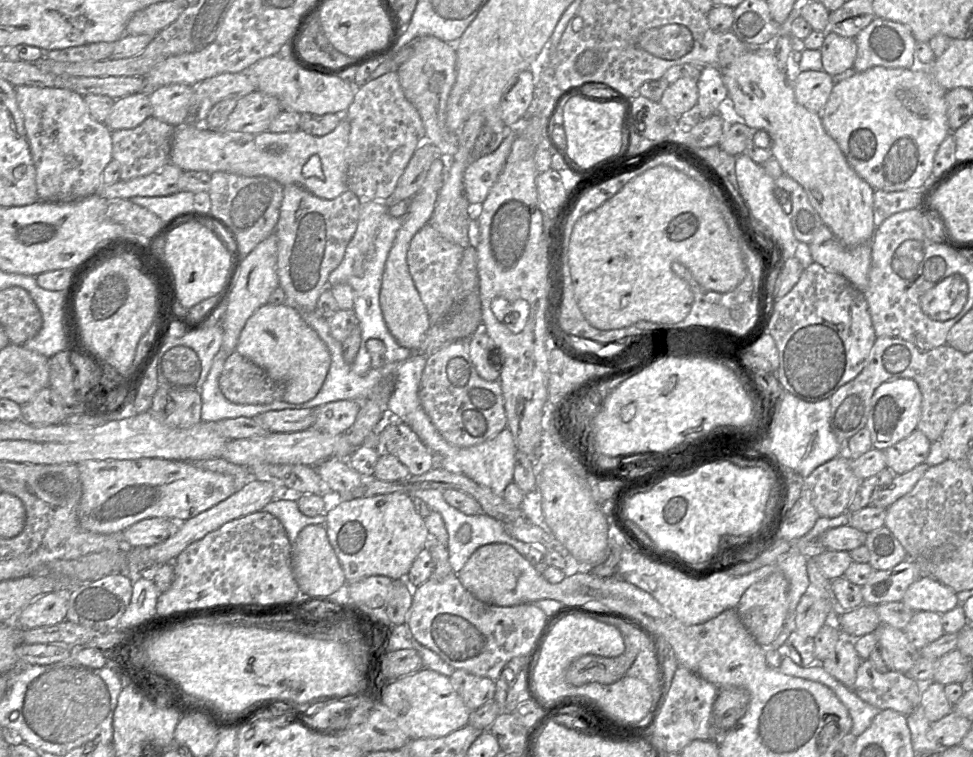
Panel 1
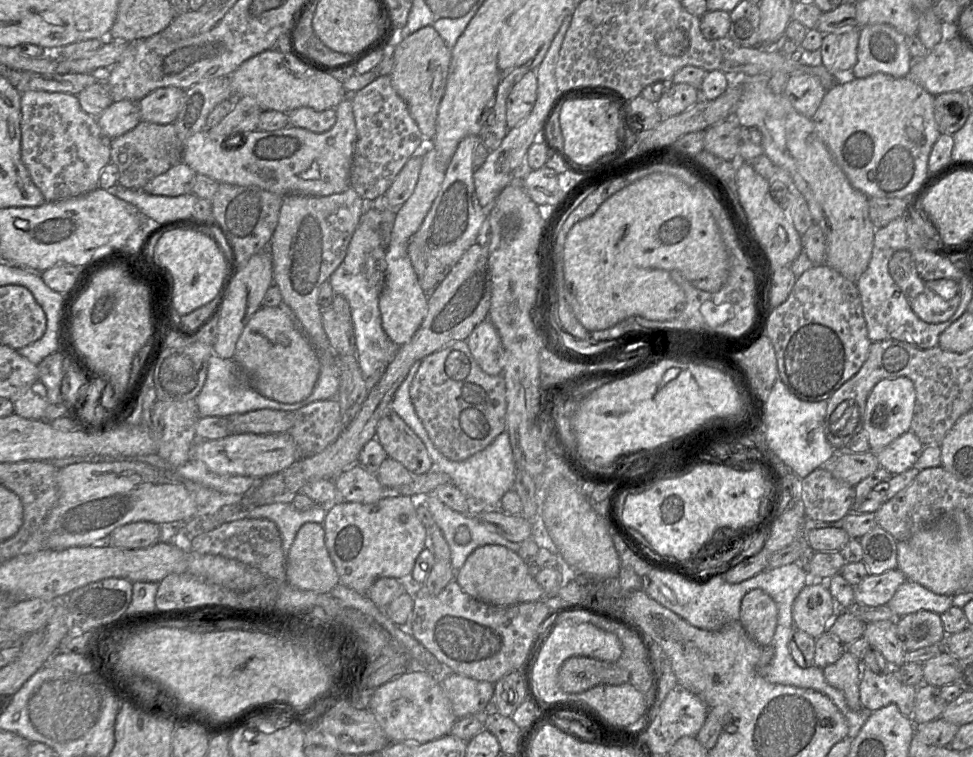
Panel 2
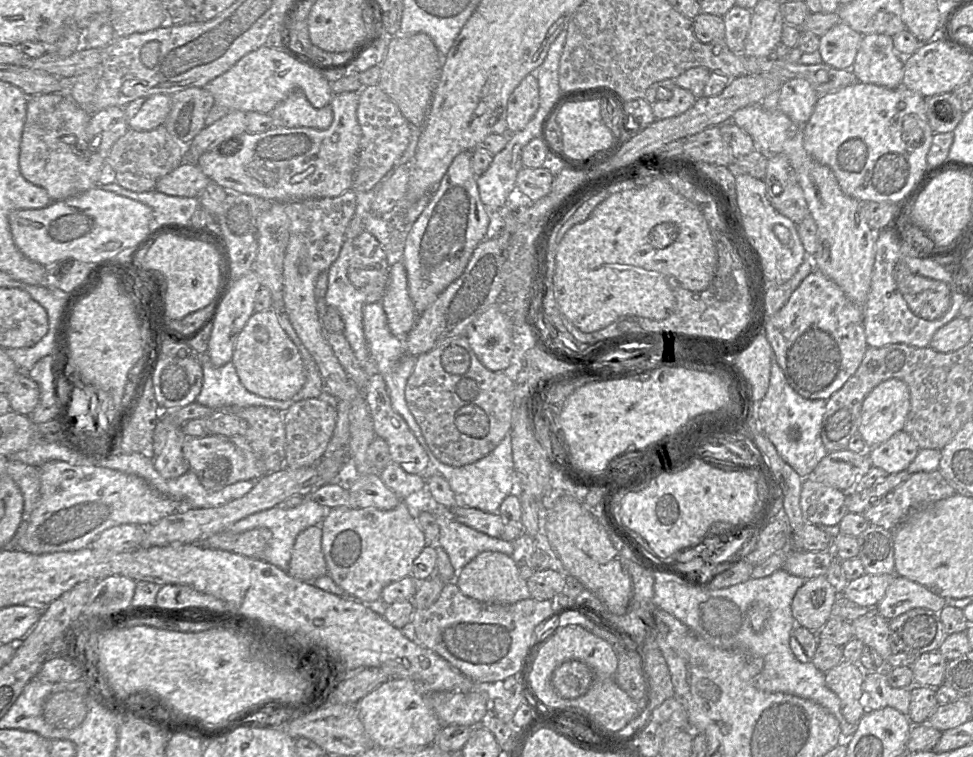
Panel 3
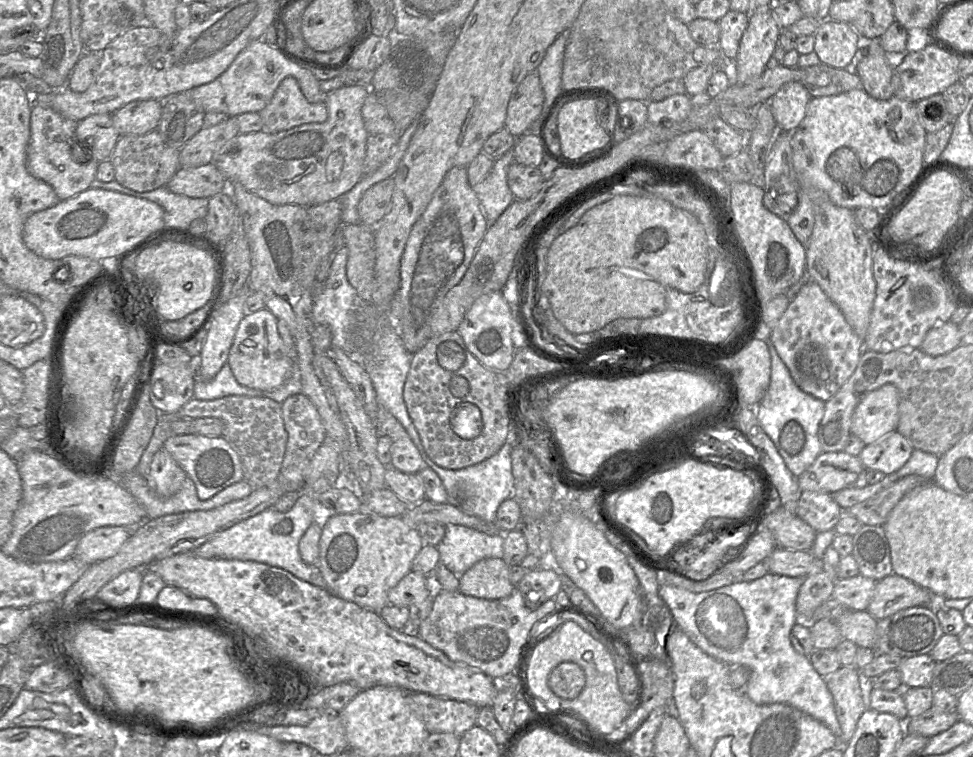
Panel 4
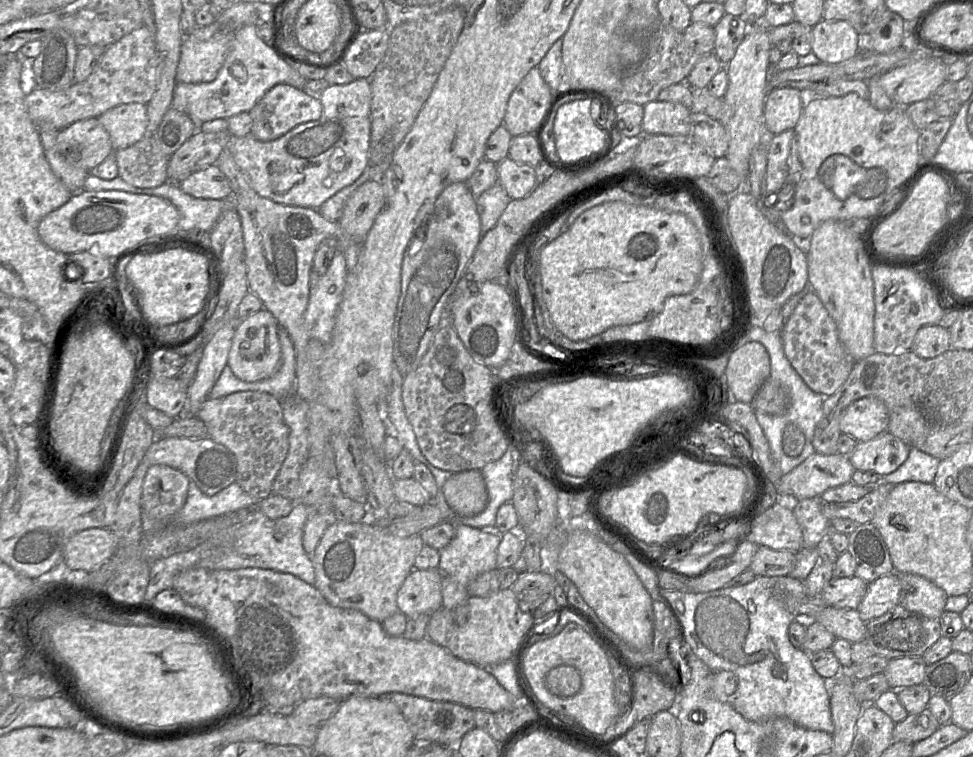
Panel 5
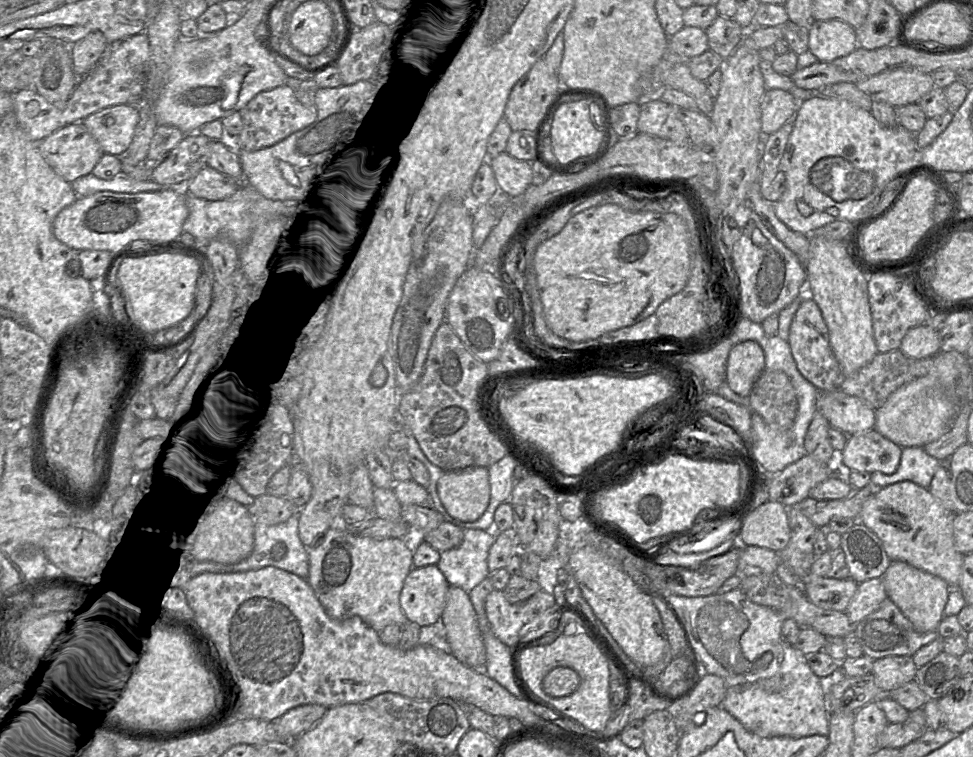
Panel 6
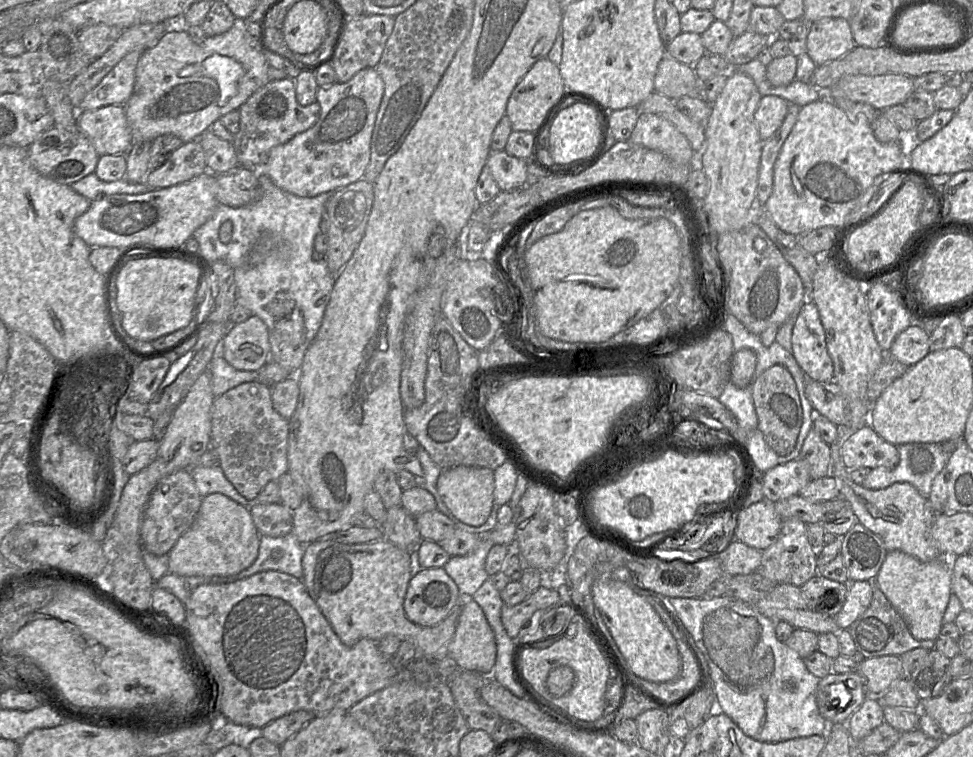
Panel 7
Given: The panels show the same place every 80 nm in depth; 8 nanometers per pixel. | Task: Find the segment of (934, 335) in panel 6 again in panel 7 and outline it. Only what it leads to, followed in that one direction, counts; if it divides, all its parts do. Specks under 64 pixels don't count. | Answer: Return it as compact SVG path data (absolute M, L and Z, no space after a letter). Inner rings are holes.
M911 325L894 339L887 354L910 367L929 352L929 335L920 326Z

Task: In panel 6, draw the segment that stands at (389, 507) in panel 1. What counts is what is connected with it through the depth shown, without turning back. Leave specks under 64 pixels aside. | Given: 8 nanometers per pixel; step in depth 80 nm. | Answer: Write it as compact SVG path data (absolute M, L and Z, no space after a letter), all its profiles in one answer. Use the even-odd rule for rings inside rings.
M331 527L308 548L308 556L309 575L306 580L327 614L333 619L345 620L359 616L378 633L390 624L403 627L409 622L401 609L400 593L407 575L414 566L412 551L404 539L373 539L354 535L345 527Z

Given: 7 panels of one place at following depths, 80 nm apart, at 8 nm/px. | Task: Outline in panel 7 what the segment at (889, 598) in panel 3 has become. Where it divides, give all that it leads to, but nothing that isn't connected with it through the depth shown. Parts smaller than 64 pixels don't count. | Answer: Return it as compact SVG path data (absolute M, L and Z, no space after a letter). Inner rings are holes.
M853 581L848 584L845 603L834 619L840 629L847 629L871 603L874 581Z

